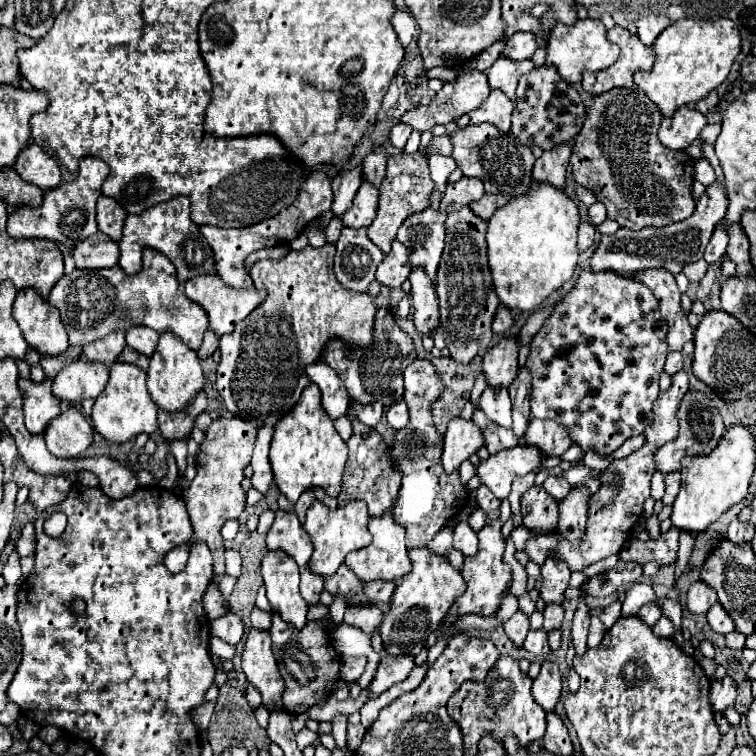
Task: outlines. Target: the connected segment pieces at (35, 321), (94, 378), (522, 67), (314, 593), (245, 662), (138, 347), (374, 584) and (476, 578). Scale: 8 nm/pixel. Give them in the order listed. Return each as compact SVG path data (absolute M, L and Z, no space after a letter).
M22 288L18 290L18 296L14 300L14 308L12 308L12 316L18 322L26 342L36 348L40 354L62 354L68 348L68 336L66 336L66 328L60 320L60 312L56 312L56 308L52 308L42 296L36 296L34 288Z
M76 360L64 366L54 378L54 394L70 404L80 404L86 398L96 398L108 382L108 368L104 364L90 364Z
M498 56L496 62L488 68L488 84L490 88L500 88L510 100L516 100L516 84L518 78L534 68L534 62L528 60L508 60L506 56Z
M304 568L300 572L300 592L302 592L302 596L308 604L316 604L320 600L322 588L324 588L322 576L316 576L314 572L308 572L308 568Z
M256 628L250 630L242 652L242 670L248 682L260 690L262 704L268 710L280 710L282 708L280 694L284 690L284 680L278 672L272 654L270 632L260 632Z
M130 328L126 332L126 344L130 348L134 348L136 352L152 356L152 352L158 344L158 332L152 332L150 328Z
M372 580L372 582L364 582L364 594L370 598L370 602L374 604L386 604L390 602L390 596L396 588L396 582L388 582L388 580Z
M487 518L484 528L492 528L496 530L488 530L478 532L478 552L472 558L464 558L464 566L462 566L462 576L466 580L466 592L454 600L452 608L448 610L448 616L460 616L460 614L480 614L480 616L490 616L494 614L504 596L510 592L512 586L512 568L504 562L504 548L506 548L506 538L502 536L501 528L503 523L500 519L492 520Z

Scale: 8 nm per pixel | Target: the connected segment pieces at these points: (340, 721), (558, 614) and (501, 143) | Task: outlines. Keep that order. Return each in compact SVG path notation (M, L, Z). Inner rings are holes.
M336 714L332 720L332 736L338 748L346 746L346 726L348 726L348 718L344 714Z
M546 604L544 608L544 630L556 630L562 626L562 618L564 618L564 608L558 604Z
M468 124L462 130L456 130L452 136L452 158L456 160L458 168L464 172L464 176L480 178L484 182L486 192L502 192L508 196L520 196L524 194L532 184L532 164L534 154L530 148L524 148L512 132L504 134L494 124Z

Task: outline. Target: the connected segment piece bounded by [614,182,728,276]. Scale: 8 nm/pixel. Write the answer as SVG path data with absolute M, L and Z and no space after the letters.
M714 182L706 188L704 196L696 202L696 210L688 220L664 226L664 228L642 228L642 230L626 230L620 228L616 234L616 250L614 250L614 270L622 274L632 274L636 270L648 270L648 268L664 268L672 272L674 276L682 272L682 268L690 262L696 262L702 258L702 252L716 228L716 224L724 218L728 208L726 192L724 188Z

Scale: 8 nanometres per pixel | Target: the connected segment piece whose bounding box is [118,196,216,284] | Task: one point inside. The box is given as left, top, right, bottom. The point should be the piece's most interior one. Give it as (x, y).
(166, 227)

